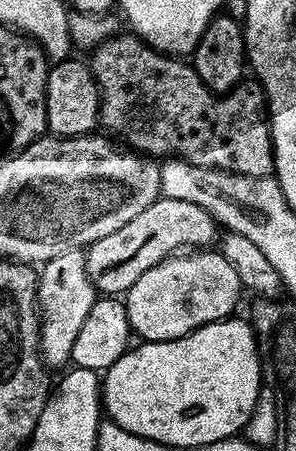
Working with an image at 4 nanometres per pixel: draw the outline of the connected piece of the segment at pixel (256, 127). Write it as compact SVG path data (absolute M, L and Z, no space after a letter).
M116 33L111 38L104 39L98 47L90 52L91 59L89 58L91 72L95 78L95 83L99 87L99 122L104 128L108 127L106 130L112 136L120 135L120 137L115 137L122 140L130 150L142 153L148 157L160 157L159 155L163 155L162 157L178 157L198 167L211 167L214 171L232 171L235 175L248 175L249 177L261 177L262 175L271 175L274 172L275 154L271 144L271 125L267 114L267 92L264 91L263 86L258 81L247 77L240 82L238 87L234 87L233 90L223 94L216 93L207 88L205 81L201 81L201 77L195 72L194 66L190 62L173 55L164 55L163 52L153 49L134 33L126 34Z

